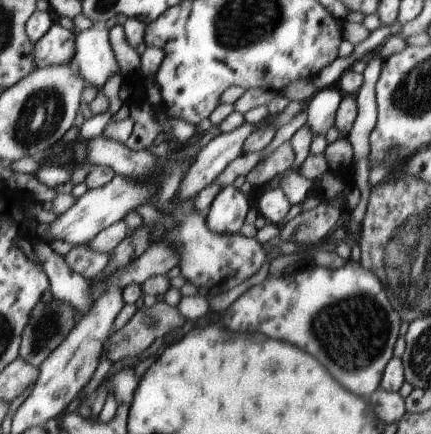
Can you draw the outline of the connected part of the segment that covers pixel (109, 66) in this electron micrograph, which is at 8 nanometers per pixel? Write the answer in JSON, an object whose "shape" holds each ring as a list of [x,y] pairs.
{"shape":[[[101,23],[93,24],[77,34],[74,62],[78,66],[79,75],[99,92],[114,75],[122,76],[110,29]]]}

